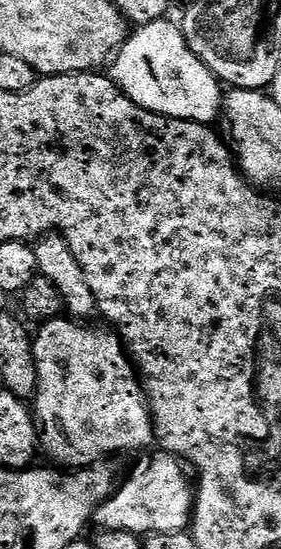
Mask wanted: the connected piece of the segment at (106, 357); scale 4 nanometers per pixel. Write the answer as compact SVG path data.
M58 318L55 320L44 321L40 325L41 328L36 329L33 336L33 353L35 354L35 362L37 363L37 394L35 397L35 419L39 425L39 444L45 452L50 456L54 465L60 466L65 470L76 470L79 468L87 468L90 464L99 462L106 458L116 457L117 452L133 452L136 448L145 448L155 440L153 430L153 413L149 411L149 401L145 393L144 387L139 379L139 373L130 357L126 355L127 349L121 343L120 336L116 331L105 328L92 328L89 322L82 322L77 318Z

